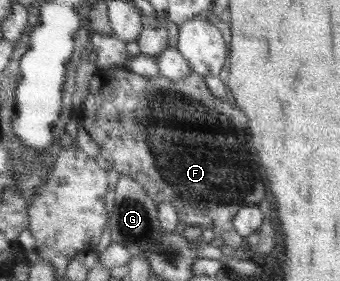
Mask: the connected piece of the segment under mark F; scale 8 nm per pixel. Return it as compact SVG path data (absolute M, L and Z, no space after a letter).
M112 67L97 69L91 77L81 115L82 127L98 143L99 153L120 176L130 176L140 183L157 206L165 200L170 201L176 208L179 221L187 227L198 225L213 230L224 243L237 249L246 245L248 240L236 233L234 218L244 207L257 206L260 199L266 198L266 183L269 181L264 173L254 173L264 171L264 167L250 145L248 130L234 120L236 110L225 99L216 97L200 74L193 72L190 77L172 81L162 76L144 77L126 67Z

